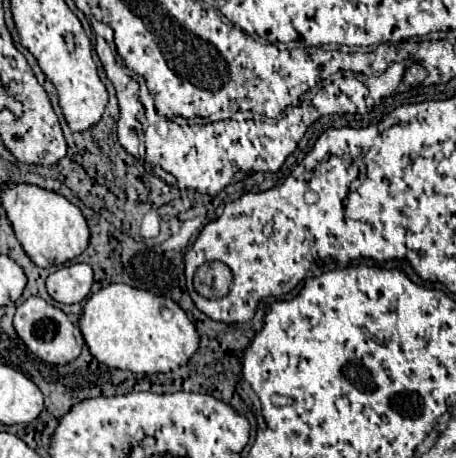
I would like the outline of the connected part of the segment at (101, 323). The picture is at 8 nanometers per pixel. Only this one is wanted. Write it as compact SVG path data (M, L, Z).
M108 284L92 294L84 304L78 328L98 362L138 374L176 370L192 358L200 340L194 322L174 300L128 284Z

